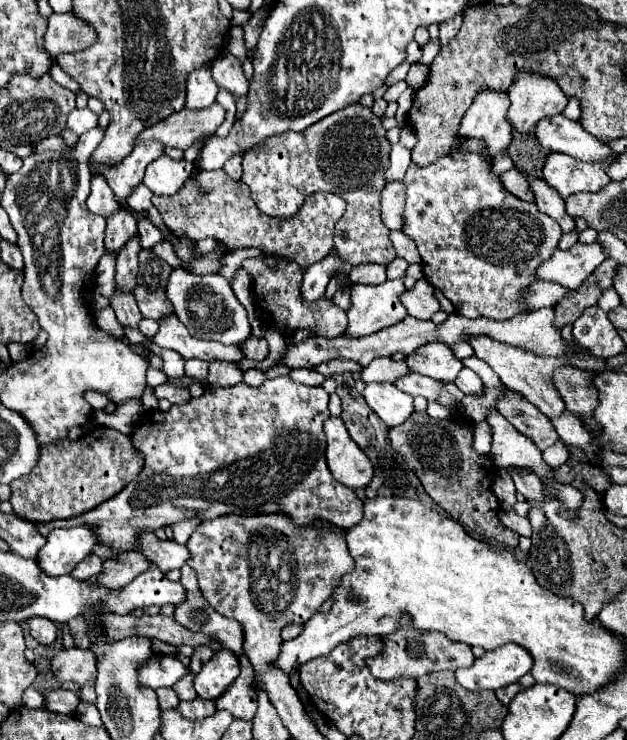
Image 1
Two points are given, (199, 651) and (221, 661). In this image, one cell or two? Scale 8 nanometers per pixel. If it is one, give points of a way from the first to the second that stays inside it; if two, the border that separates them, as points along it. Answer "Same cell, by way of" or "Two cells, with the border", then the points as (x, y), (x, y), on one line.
Two cells, with the border (195, 675), (198, 674), (198, 672), (200, 672), (200, 670), (202, 669), (202, 666), (206, 662), (208, 662), (210, 658), (212, 658), (215, 651)

